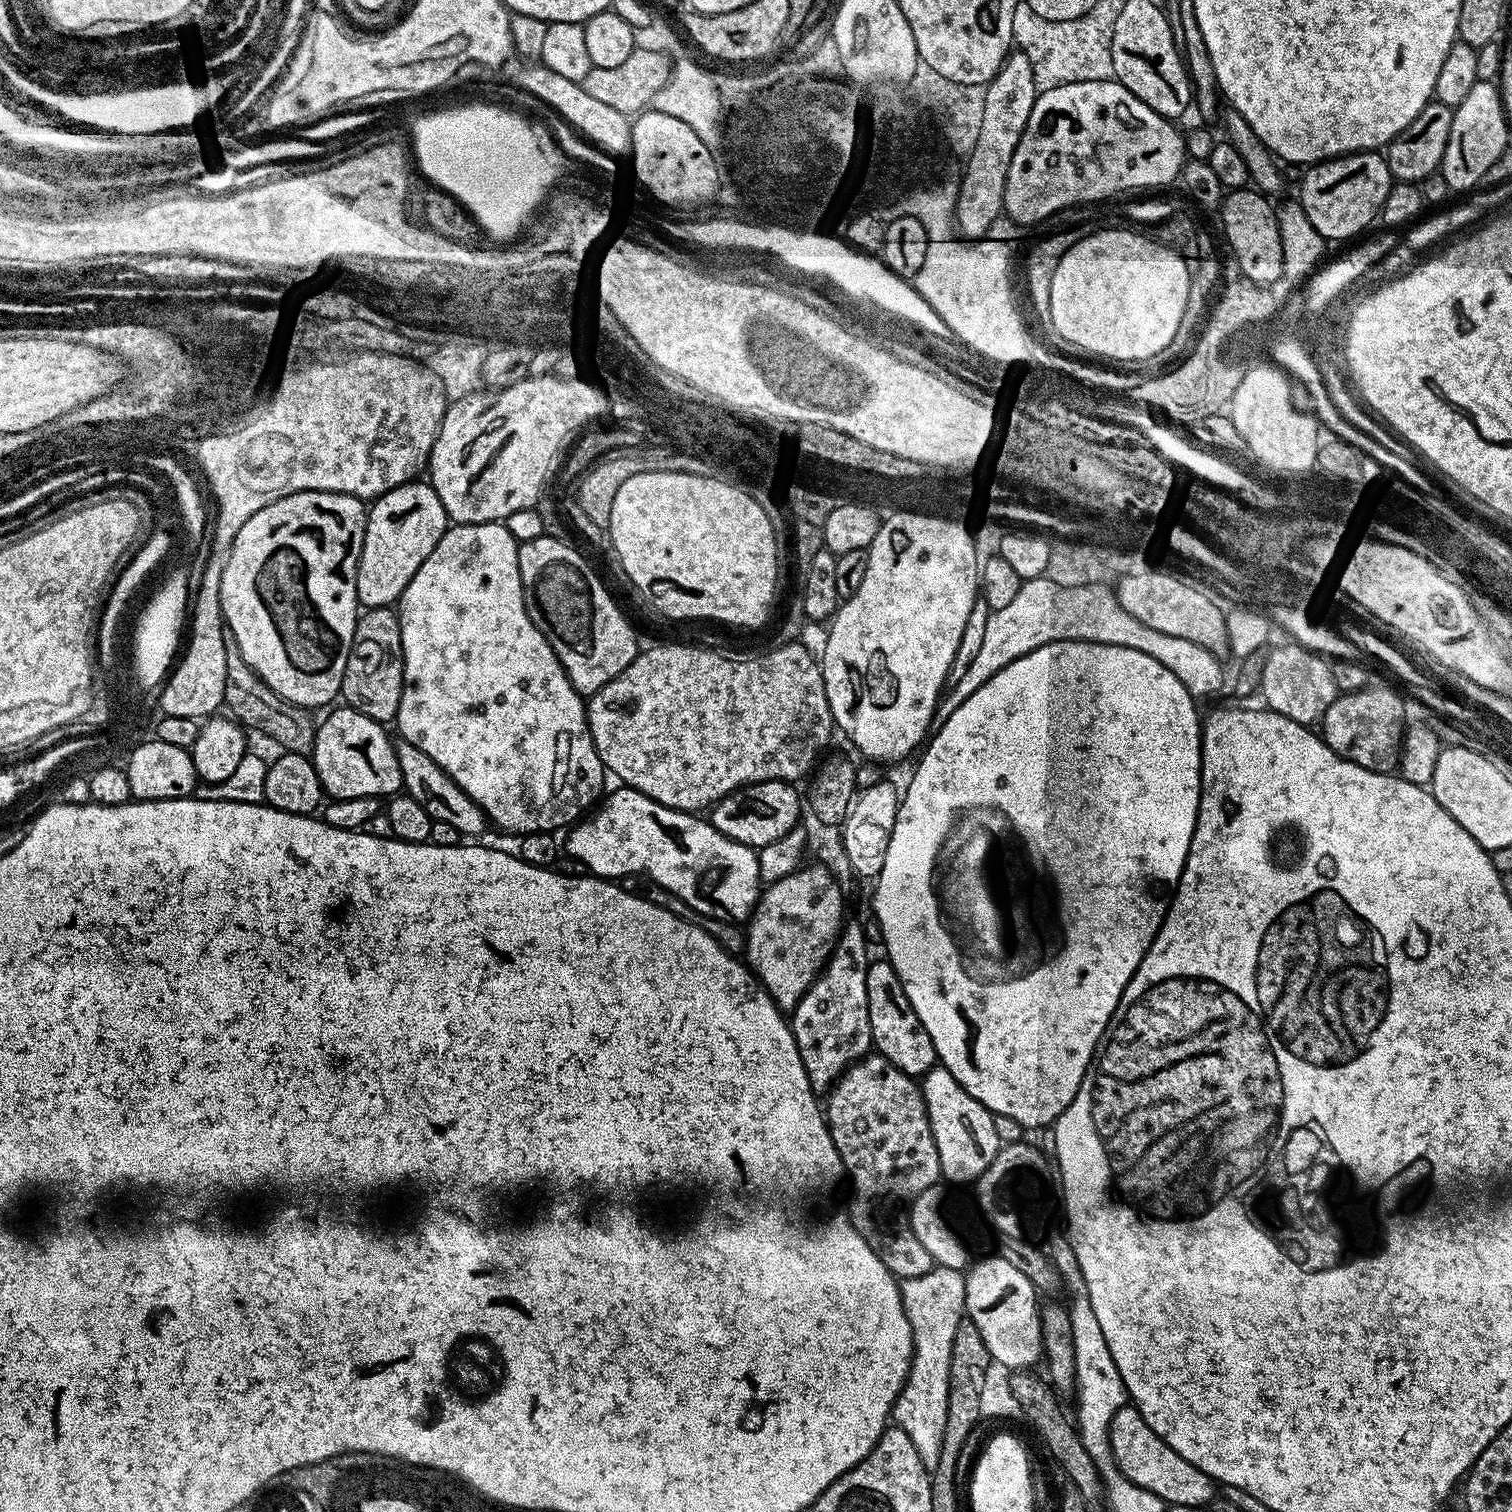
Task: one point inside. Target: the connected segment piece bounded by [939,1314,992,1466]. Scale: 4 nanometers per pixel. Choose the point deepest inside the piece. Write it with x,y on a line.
968,1355

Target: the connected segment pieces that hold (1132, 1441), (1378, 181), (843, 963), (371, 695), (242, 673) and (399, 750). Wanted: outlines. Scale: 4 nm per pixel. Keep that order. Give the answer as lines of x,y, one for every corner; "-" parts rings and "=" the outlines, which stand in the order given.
1125,1404
1118,1410
1118,1414
1111,1420
1108,1438
1115,1467
1128,1480
1150,1490
1167,1505
1205,1507
1215,1499
1215,1481
1158,1438
1158,1434
1146,1425
1146,1420
1142,1418
1135,1405
=
1365,150
1349,152
1347,156
1333,156
1330,160
1322,160
1319,164
1307,169
1304,181
1300,184
1299,204
1306,210
1306,218
1310,218
1310,226
1318,230
1325,241
1348,240
1356,236
1368,223
1380,215
1380,208
1386,202
1386,194
1391,190
1394,177
1388,168
1388,161
1379,151
=
845,923
836,940
836,951
815,982
790,1013
792,1033
810,1078
813,1092
824,1094
851,1064
864,1059
872,1048
870,1010
866,1002
866,970
870,963
868,940
860,924
=
391,607
364,608
356,617
354,642
346,658
340,696
349,708
374,718
379,724
395,721
404,689
404,651
400,617
=
234,642
226,643
226,690
224,691
223,707
225,709
229,708
227,711
245,729
251,730
253,728
254,731
261,732
264,736
269,736
277,744
277,749
311,757
316,729
318,727
317,717
312,717
315,715
309,709
297,704
291,704
288,700
283,700
244,661
242,654
238,650
238,646
=
397,739
395,746
398,766
402,770
403,791
412,796
433,820
454,826
461,837
483,837
480,835
486,829
486,817
483,810
466,794
466,790
462,790
462,786
458,786
458,782
454,782
454,778
450,778
450,774
446,774
446,770
442,770
434,758
430,758
430,754
418,750
418,746
402,739

